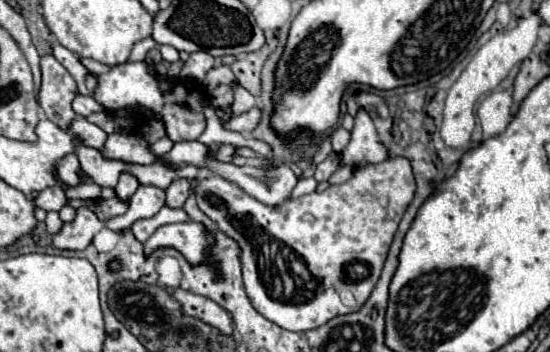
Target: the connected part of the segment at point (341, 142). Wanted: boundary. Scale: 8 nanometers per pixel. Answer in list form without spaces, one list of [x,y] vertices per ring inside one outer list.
[[[342,127],[334,129],[332,135],[330,135],[330,143],[332,143],[332,149],[334,149],[336,153],[340,153],[340,151],[348,145],[348,141],[350,141],[350,133],[348,133],[346,129],[342,129]]]

